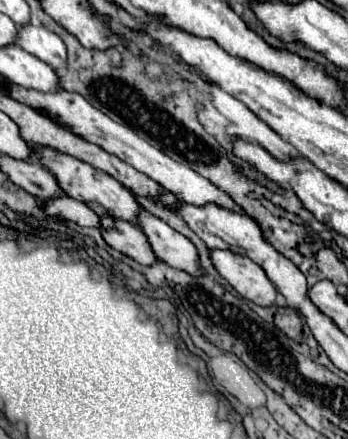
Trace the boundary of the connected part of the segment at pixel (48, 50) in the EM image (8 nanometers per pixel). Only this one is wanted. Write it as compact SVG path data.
M28 25L28 27L18 27L18 45L28 51L30 55L38 57L40 61L48 63L52 69L66 67L68 51L64 41L48 31L42 25Z

